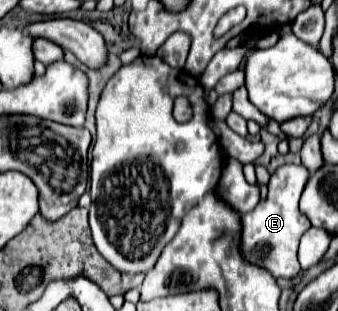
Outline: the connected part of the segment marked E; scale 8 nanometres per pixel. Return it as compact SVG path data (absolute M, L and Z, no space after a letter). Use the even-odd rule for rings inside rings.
M284 164L270 176L268 198L262 200L252 212L242 216L242 254L252 264L258 264L274 278L294 278L300 272L298 242L302 234L312 226L304 212L298 208L304 186L310 180L310 172L304 166Z

